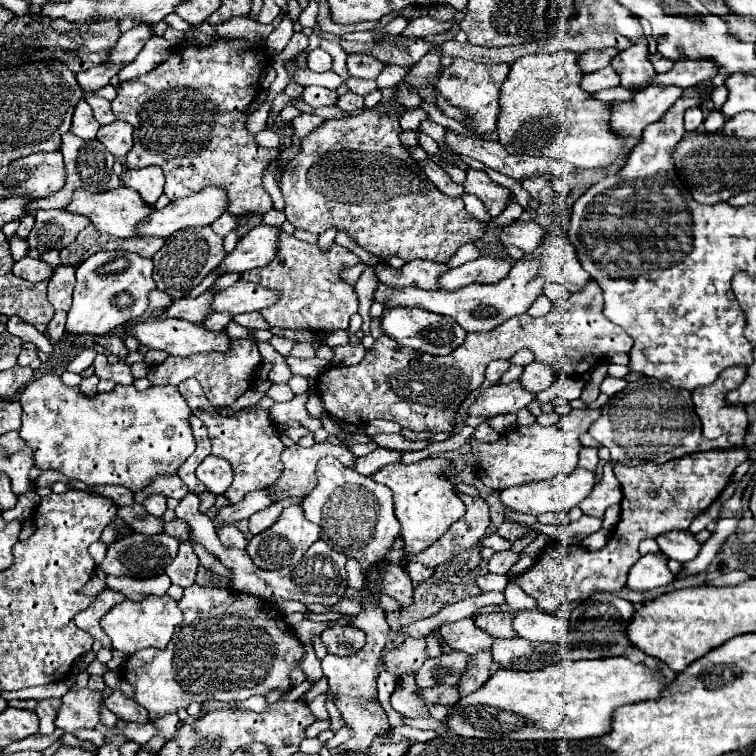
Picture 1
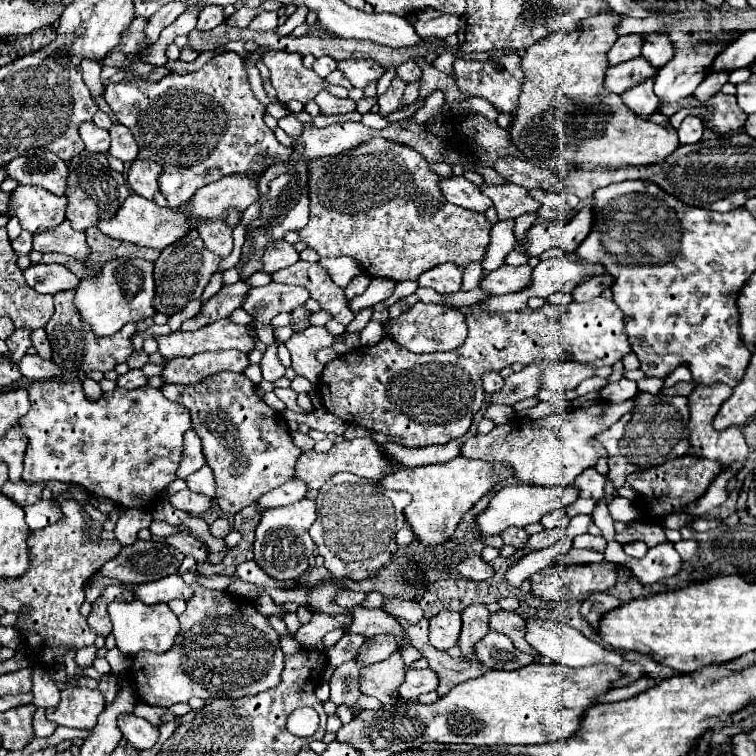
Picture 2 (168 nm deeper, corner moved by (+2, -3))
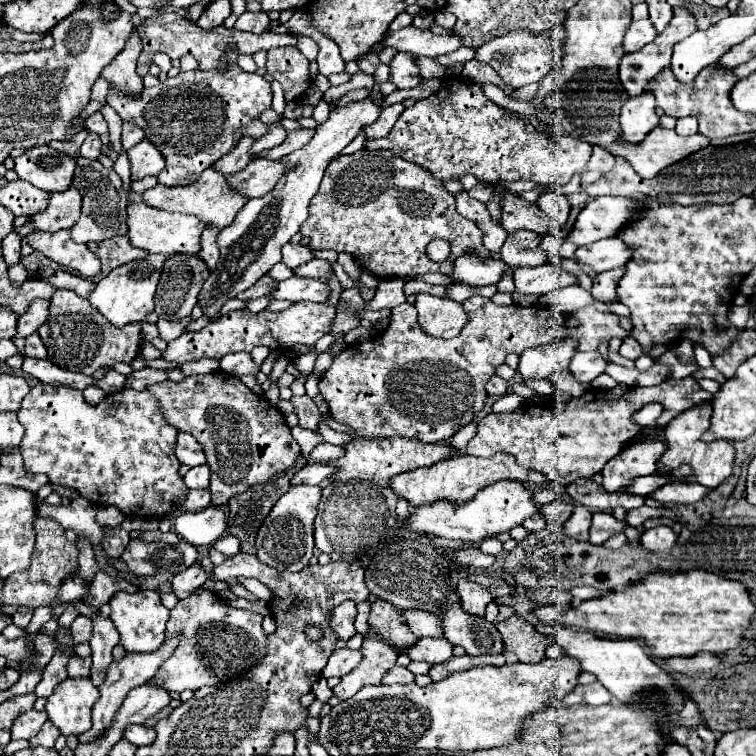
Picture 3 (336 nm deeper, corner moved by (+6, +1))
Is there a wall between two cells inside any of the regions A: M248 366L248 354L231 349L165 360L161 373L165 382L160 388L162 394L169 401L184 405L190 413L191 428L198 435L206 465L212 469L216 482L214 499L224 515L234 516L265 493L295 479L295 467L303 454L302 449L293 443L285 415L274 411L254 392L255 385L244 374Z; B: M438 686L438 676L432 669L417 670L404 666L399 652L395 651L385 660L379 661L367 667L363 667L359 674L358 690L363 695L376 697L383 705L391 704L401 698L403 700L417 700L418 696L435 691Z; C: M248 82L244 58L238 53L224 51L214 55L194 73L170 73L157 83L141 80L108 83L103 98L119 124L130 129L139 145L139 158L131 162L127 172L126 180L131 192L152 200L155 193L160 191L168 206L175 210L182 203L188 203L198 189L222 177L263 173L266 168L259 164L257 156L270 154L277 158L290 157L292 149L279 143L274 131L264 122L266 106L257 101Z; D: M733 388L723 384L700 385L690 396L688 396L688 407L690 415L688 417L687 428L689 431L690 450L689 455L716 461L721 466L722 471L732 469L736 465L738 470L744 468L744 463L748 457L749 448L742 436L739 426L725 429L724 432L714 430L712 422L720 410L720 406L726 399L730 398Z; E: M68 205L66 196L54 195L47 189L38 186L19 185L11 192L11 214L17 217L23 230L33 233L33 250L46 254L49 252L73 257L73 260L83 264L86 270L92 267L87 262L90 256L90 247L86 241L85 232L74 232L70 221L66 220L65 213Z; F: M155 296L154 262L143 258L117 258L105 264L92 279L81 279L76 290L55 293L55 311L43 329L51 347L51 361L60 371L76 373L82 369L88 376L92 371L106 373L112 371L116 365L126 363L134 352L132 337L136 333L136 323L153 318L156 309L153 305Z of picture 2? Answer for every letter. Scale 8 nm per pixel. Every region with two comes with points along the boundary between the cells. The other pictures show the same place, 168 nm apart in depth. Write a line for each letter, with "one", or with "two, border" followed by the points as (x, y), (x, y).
A: two, border (243, 373), (221, 371), (190, 384), (174, 382), (165, 384)
B: two, border (407, 667), (397, 687), (397, 695), (399, 697)
C: two, border (139, 158), (151, 157), (162, 165), (158, 178), (159, 190)
D: one
E: two, border (65, 220), (54, 228), (33, 234)
F: two, border (75, 290), (73, 303), (78, 314), (101, 336), (115, 333), (127, 322), (135, 324)

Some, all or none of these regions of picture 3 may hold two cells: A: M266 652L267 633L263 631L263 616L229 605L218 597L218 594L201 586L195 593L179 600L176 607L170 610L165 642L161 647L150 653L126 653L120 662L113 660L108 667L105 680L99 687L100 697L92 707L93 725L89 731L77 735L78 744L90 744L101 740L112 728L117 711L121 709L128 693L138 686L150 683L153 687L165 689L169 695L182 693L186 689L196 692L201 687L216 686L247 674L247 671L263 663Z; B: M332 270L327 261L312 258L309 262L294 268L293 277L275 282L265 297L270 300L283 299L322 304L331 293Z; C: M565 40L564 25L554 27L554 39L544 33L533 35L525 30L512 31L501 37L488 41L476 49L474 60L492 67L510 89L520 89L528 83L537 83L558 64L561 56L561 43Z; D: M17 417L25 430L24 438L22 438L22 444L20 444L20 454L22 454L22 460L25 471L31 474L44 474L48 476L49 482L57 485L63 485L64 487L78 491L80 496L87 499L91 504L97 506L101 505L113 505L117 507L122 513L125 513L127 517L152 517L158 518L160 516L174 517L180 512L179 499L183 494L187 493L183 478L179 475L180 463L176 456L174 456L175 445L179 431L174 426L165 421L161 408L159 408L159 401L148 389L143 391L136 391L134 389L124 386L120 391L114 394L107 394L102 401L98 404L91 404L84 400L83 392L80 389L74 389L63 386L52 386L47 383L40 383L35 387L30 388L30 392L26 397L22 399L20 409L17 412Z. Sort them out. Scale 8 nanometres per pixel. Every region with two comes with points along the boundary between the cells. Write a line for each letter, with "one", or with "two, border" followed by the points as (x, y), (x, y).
A: two, border (165, 641), (176, 637), (178, 639), (177, 644), (173, 652), (151, 677), (150, 682)
B: two, border (294, 276), (317, 278), (329, 285)
C: one
D: one

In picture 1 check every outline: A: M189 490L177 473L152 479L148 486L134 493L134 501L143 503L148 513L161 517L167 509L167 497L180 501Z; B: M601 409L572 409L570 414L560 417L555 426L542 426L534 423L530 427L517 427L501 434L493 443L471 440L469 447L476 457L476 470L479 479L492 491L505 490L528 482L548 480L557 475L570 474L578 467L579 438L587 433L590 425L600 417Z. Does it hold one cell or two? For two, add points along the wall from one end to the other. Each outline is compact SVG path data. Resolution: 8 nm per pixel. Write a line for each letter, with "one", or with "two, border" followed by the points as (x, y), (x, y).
A: two, border (166, 497), (161, 493), (153, 493), (143, 503)
B: one

